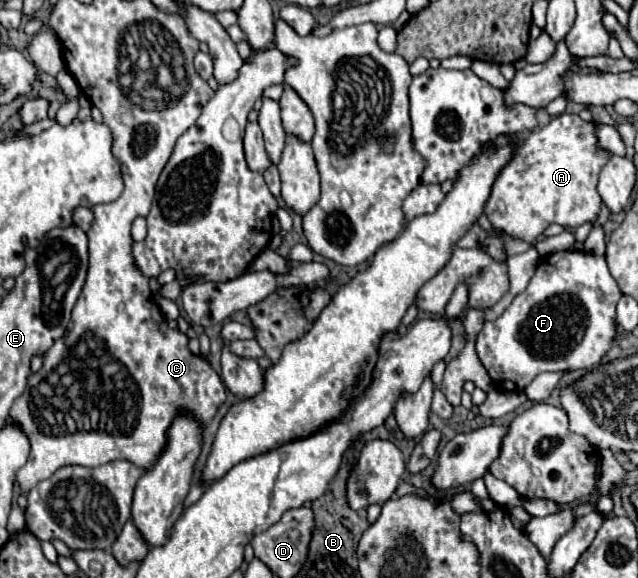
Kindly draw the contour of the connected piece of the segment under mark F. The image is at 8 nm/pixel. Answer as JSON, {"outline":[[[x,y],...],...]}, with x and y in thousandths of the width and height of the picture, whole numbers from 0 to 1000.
{"outline":[[[892,431],[851,445],[826,500],[782,552],[763,555],[748,583],[748,614],[776,670],[820,676],[851,642],[923,642],[939,631],[964,587],[964,528],[973,510],[942,441]]]}

